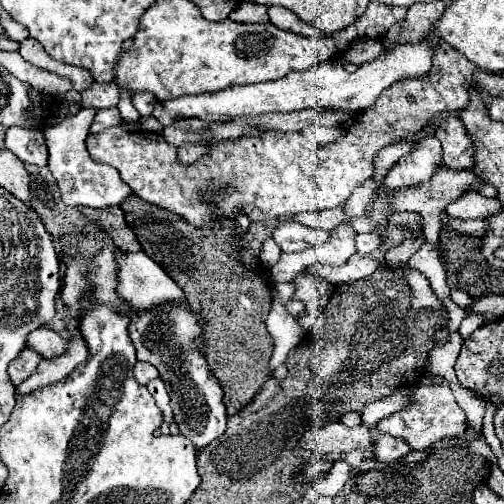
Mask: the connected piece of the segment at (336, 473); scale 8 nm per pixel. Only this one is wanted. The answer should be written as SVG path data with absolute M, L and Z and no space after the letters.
M336 460L327 475L329 482L332 479L332 483L329 483L329 486L332 488L330 497L335 497L344 487L344 484L349 479L349 474L351 471L350 465L342 462L342 460Z

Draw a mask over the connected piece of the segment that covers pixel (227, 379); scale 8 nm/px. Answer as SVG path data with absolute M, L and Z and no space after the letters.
M134 195L126 197L120 203L120 209L144 253L148 253L176 285L184 289L186 299L194 309L206 313L206 357L210 357L210 369L214 369L214 375L224 389L228 415L238 413L238 409L246 407L270 379L268 361L274 349L272 337L266 331L266 317L272 301L270 281L258 275L264 269L254 257L260 253L264 239L280 225L278 219L250 223L248 233L234 245L236 223L232 221L220 221L214 229L194 229L192 225L186 225L182 217Z

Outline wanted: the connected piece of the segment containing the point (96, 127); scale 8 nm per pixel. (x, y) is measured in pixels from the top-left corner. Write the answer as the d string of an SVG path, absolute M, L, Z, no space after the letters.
M110 107L106 111L98 109L96 111L96 119L94 119L90 131L92 133L98 133L98 131L102 131L106 127L114 127L114 125L120 125L120 113L118 113L118 109L116 107Z

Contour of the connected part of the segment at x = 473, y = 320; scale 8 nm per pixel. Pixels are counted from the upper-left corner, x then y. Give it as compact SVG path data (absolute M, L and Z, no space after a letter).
M466 315L466 319L462 321L462 325L460 325L460 335L462 335L463 339L470 337L470 333L478 327L482 323L482 315Z

